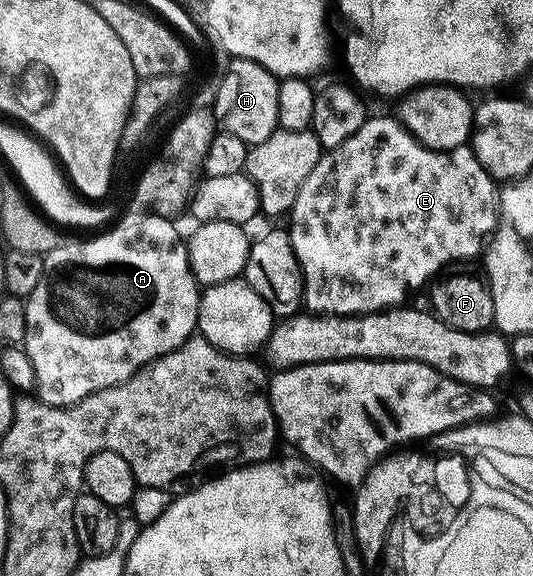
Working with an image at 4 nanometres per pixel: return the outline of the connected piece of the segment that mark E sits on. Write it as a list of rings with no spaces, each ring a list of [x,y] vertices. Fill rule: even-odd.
[[[372,115],[353,134],[353,138],[347,138],[341,142],[341,146],[324,151],[319,157],[317,166],[313,166],[313,174],[305,178],[301,190],[297,194],[297,202],[293,202],[289,213],[291,228],[289,235],[291,245],[297,254],[297,262],[301,266],[303,275],[303,302],[308,313],[317,316],[363,316],[367,312],[381,312],[385,308],[397,308],[404,303],[403,300],[410,292],[415,292],[423,283],[434,281],[454,260],[471,260],[475,255],[484,251],[485,245],[492,239],[493,233],[501,219],[499,207],[500,189],[497,181],[488,174],[485,166],[475,157],[475,151],[470,146],[454,148],[448,152],[438,152],[432,148],[426,148],[421,142],[413,138],[407,129],[399,123],[398,119],[387,116]],[[387,256],[408,256],[411,265],[408,268],[387,268]]]

